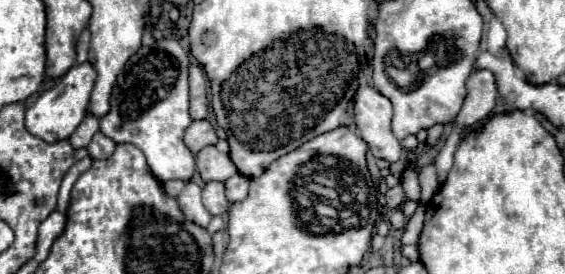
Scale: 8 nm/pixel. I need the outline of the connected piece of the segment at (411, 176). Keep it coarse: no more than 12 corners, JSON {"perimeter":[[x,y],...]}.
{"perimeter":[[407,167],[400,183],[408,199],[419,203],[420,184],[415,172]]}

